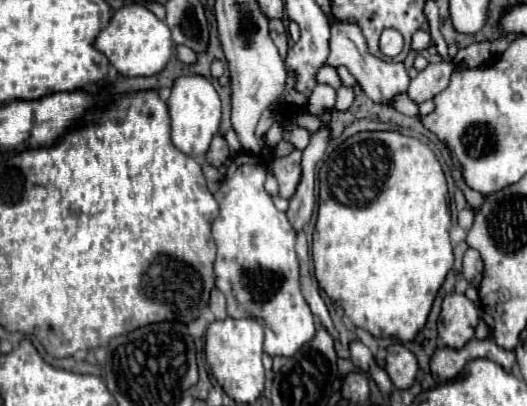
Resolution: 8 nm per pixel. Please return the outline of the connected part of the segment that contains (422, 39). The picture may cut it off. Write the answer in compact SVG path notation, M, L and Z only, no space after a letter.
M419 29L419 31L411 37L411 49L415 49L415 51L427 49L429 43L433 43L433 41L431 41L431 35L429 35L427 31L421 31L421 29Z

